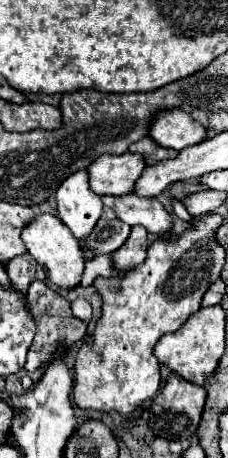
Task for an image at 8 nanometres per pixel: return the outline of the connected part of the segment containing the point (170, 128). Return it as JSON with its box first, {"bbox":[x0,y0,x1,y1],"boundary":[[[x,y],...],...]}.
{"bbox":[148,109,206,151],"boundary":[[[172,109],[172,113],[156,113],[148,135],[162,147],[182,151],[184,147],[204,141],[206,129],[182,109]]]}

